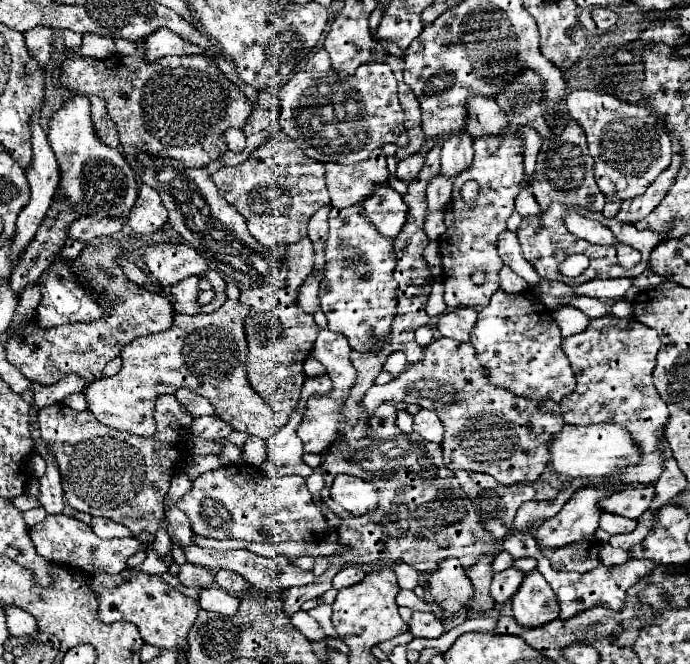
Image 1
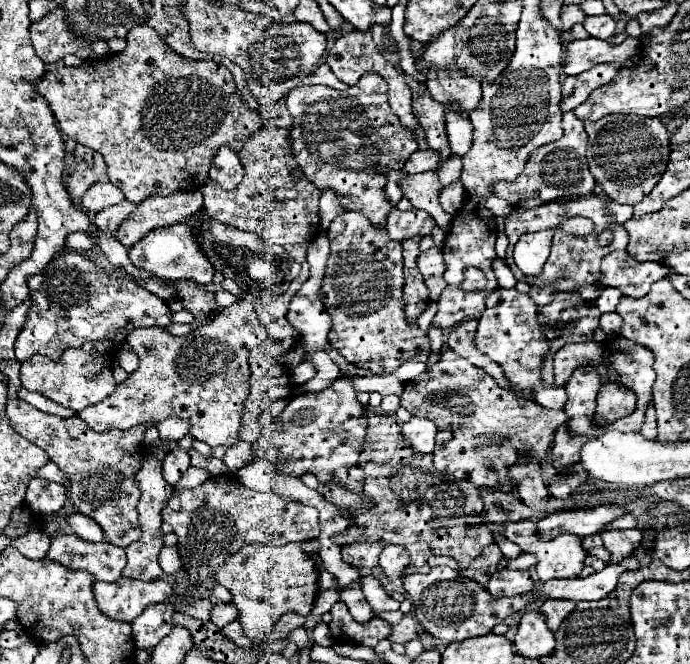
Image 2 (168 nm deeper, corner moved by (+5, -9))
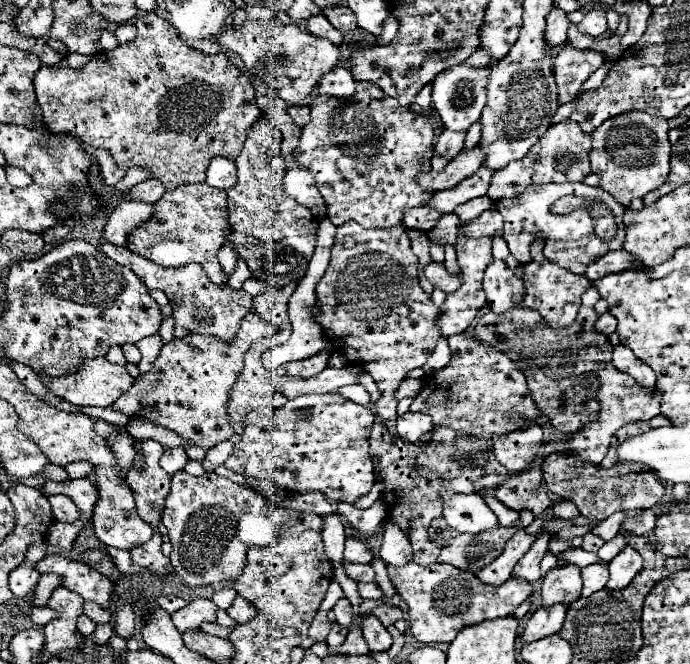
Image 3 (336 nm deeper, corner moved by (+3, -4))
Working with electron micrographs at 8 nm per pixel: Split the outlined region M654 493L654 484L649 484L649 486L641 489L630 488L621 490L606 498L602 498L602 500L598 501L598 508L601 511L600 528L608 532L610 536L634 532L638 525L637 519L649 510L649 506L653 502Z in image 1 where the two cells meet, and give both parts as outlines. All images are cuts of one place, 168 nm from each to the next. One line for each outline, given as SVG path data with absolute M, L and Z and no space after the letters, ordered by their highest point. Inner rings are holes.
M649 484L641 489L627 489L617 491L598 501L601 513L608 512L611 515L624 516L637 520L649 510L654 498L654 484Z
M608 512L601 513L599 521L600 528L608 532L610 536L634 532L637 525L637 520L624 516L611 515Z

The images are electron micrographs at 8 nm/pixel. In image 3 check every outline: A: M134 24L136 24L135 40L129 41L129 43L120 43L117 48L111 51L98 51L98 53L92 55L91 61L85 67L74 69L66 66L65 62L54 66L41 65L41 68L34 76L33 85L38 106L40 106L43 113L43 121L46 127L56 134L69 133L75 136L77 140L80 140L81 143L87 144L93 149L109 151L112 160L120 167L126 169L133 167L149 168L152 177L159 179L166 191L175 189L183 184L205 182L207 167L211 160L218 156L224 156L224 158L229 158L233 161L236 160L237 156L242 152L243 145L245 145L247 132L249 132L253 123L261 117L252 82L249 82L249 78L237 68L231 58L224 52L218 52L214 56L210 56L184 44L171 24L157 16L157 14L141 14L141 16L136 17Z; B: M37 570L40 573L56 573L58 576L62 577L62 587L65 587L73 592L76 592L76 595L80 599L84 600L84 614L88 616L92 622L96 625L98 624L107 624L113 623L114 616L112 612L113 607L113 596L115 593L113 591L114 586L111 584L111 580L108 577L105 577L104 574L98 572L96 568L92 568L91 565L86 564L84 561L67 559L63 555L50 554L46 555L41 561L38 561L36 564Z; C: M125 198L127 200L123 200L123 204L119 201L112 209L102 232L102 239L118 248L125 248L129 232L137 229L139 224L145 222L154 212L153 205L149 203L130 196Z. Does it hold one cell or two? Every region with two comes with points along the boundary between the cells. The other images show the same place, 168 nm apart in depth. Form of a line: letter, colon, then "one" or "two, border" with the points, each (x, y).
A: one
B: one
C: one

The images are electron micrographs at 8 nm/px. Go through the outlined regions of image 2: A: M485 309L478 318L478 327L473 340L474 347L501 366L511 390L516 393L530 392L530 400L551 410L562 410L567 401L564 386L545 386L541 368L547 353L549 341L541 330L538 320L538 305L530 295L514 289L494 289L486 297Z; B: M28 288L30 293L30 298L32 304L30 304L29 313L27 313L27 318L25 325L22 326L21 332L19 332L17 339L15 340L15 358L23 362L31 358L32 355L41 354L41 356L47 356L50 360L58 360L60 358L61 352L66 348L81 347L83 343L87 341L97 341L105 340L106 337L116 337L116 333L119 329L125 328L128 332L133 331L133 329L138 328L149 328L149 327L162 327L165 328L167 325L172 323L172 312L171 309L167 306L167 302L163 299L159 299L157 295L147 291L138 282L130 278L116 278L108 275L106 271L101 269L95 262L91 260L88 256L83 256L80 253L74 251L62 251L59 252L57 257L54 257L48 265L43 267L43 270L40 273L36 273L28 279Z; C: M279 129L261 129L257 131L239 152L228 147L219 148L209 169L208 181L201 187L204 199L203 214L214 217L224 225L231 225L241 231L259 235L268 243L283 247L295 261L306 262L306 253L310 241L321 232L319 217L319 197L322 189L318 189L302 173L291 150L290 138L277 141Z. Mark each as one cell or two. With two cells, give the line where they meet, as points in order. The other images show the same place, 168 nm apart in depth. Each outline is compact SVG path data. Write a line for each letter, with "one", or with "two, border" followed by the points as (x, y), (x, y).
A: one
B: one
C: two, border (238, 152), (243, 176), (233, 188), (222, 187), (210, 179)

